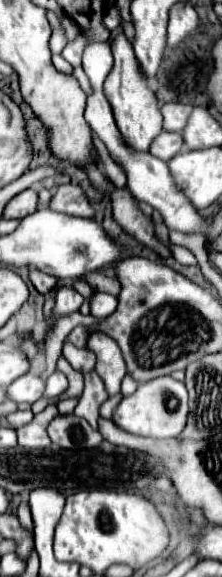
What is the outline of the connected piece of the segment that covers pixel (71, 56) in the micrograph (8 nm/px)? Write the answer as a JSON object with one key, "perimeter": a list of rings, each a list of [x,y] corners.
{"perimeter":[[[75,24],[75,28],[77,28],[77,38],[71,40],[71,42],[63,48],[61,56],[63,56],[71,66],[81,66],[81,54],[83,54],[83,50],[85,50],[85,46],[87,46],[89,40],[87,40],[85,30],[81,30],[77,24]]]}

